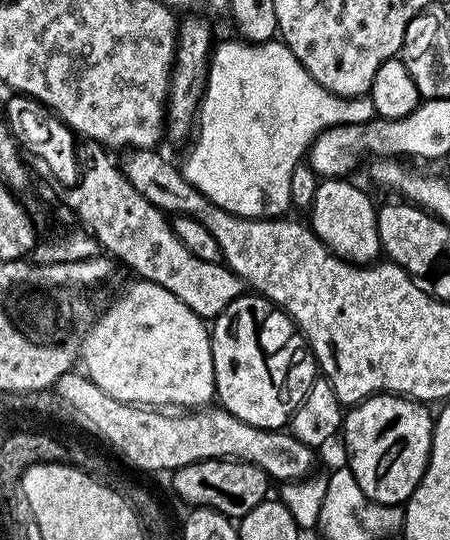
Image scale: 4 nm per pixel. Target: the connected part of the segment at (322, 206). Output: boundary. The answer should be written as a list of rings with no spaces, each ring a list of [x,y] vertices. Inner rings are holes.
[[[349,179],[322,180],[315,191],[315,199],[307,210],[307,216],[310,217],[308,220],[313,234],[342,261],[368,265],[382,256],[375,204],[359,186],[352,185]]]

